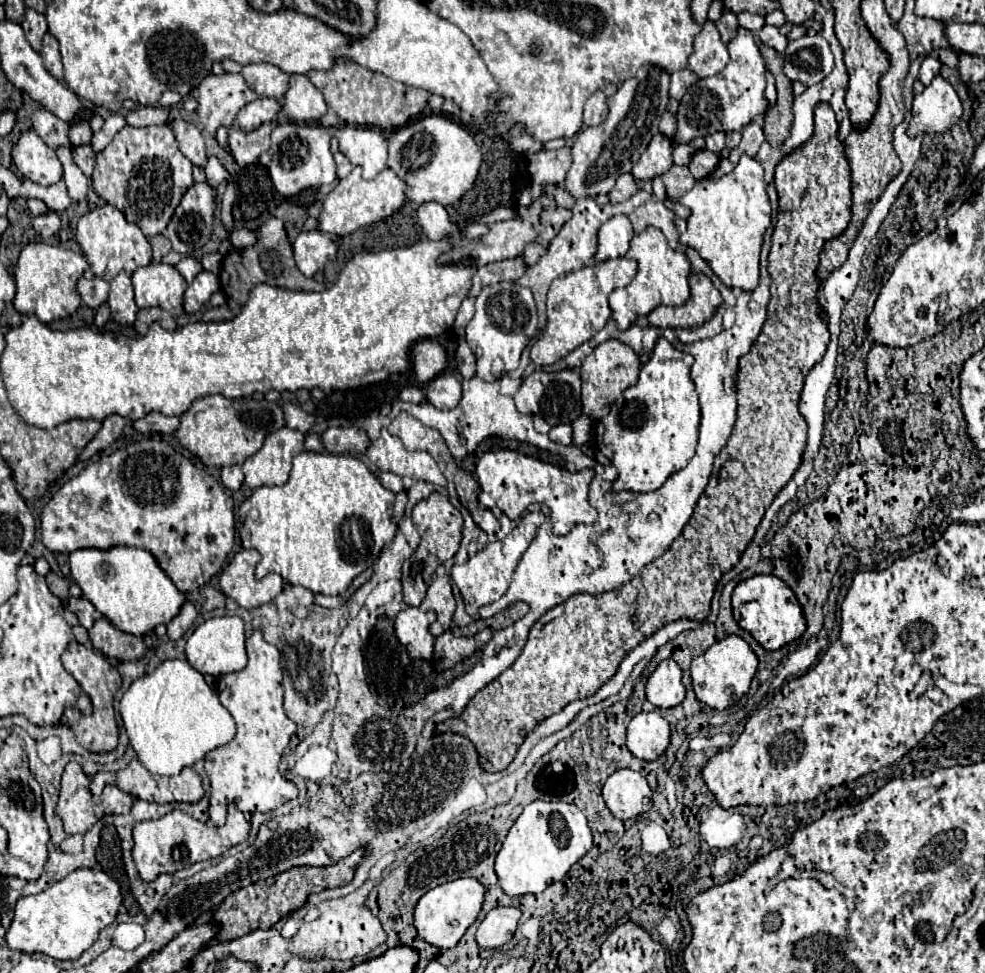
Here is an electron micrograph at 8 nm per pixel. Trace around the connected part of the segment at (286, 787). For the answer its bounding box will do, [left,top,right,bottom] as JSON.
[205,631,299,827]

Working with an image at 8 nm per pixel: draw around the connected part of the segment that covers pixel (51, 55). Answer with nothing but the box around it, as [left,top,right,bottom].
[41,33,63,79]

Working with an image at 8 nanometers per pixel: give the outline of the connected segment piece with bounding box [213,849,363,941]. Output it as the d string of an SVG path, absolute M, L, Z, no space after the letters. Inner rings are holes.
M357 849L349 857L341 859L339 863L331 867L293 867L281 875L269 877L267 881L257 881L255 885L243 887L231 897L227 897L215 911L213 911L213 921L217 923L219 931L215 935L217 941L233 941L237 937L243 937L255 929L271 929L281 917L297 911L299 907L305 905L305 899L311 893L319 893L329 887L341 887L347 885L353 879L353 873L357 865L363 859L363 849Z

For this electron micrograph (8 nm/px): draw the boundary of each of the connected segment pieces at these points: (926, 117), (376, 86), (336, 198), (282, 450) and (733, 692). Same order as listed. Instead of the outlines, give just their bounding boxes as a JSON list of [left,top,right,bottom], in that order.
[[907,75,963,137],[309,61,431,129],[319,151,405,237],[243,427,305,489],[691,635,757,709]]

